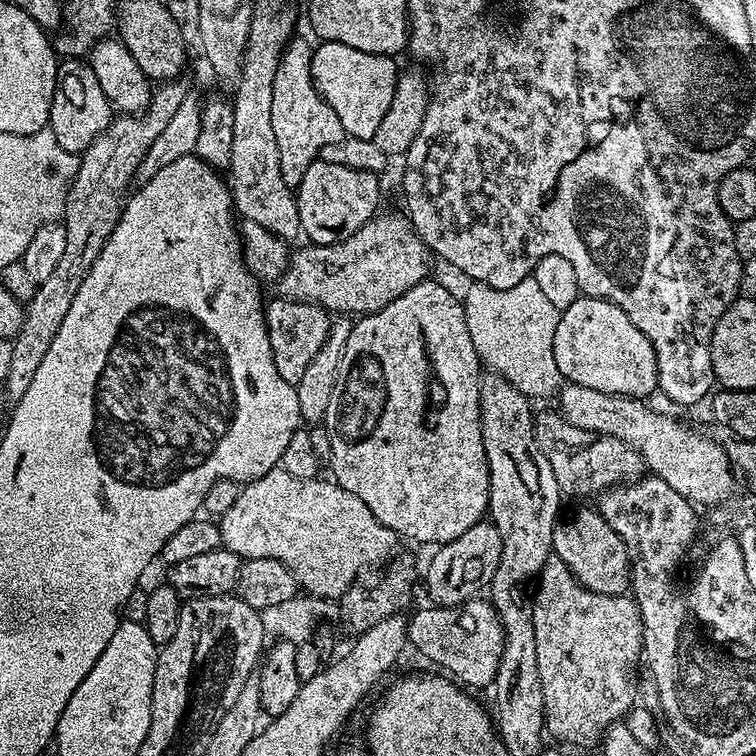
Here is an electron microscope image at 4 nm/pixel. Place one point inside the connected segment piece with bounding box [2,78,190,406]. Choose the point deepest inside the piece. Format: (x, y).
(95, 198)

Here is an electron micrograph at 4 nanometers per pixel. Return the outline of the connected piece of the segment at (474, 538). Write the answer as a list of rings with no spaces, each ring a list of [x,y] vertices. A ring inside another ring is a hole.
[[[483,520],[466,530],[461,537],[456,538],[448,544],[439,545],[433,552],[428,568],[426,570],[426,588],[430,596],[429,601],[433,605],[454,607],[475,599],[481,592],[491,585],[495,570],[498,568],[499,559],[502,556],[502,538],[497,527],[490,520]]]

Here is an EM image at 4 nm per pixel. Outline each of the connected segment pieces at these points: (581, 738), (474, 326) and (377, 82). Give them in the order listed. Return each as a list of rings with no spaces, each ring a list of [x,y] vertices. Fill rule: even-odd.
[[[554,554],[546,558],[538,579],[534,584],[534,595],[532,598],[534,606],[534,643],[538,650],[538,675],[542,678],[542,698],[544,699],[544,727],[547,735],[556,740],[565,740],[576,748],[588,748],[599,745],[604,732],[610,725],[623,721],[624,716],[632,708],[632,700],[637,699],[638,684],[632,681],[636,676],[636,663],[639,665],[644,651],[644,639],[642,638],[642,618],[635,600],[631,595],[611,596],[610,594],[594,594],[594,590],[586,590],[572,576],[572,572],[564,565],[562,558]]]
[[[535,278],[518,282],[518,286],[510,286],[510,290],[494,290],[475,282],[467,286],[469,288],[462,292],[466,327],[470,329],[470,342],[474,342],[474,350],[480,355],[481,361],[491,371],[509,380],[524,396],[555,397],[562,387],[558,362],[554,362],[554,330],[560,321],[560,312],[542,295]]]
[[[320,42],[312,54],[312,81],[318,94],[338,114],[345,133],[354,138],[374,138],[374,130],[382,122],[390,102],[394,99],[394,86],[398,75],[397,61],[390,56],[366,54],[366,50],[354,50],[354,46],[342,46],[342,42]]]

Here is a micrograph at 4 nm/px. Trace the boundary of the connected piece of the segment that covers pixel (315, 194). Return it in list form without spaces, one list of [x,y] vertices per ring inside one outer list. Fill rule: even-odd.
[[[315,160],[294,190],[301,233],[305,237],[308,235],[307,239],[314,244],[333,244],[350,238],[350,234],[377,215],[381,207],[380,179],[374,172],[350,170],[350,166],[334,166],[334,162]]]

